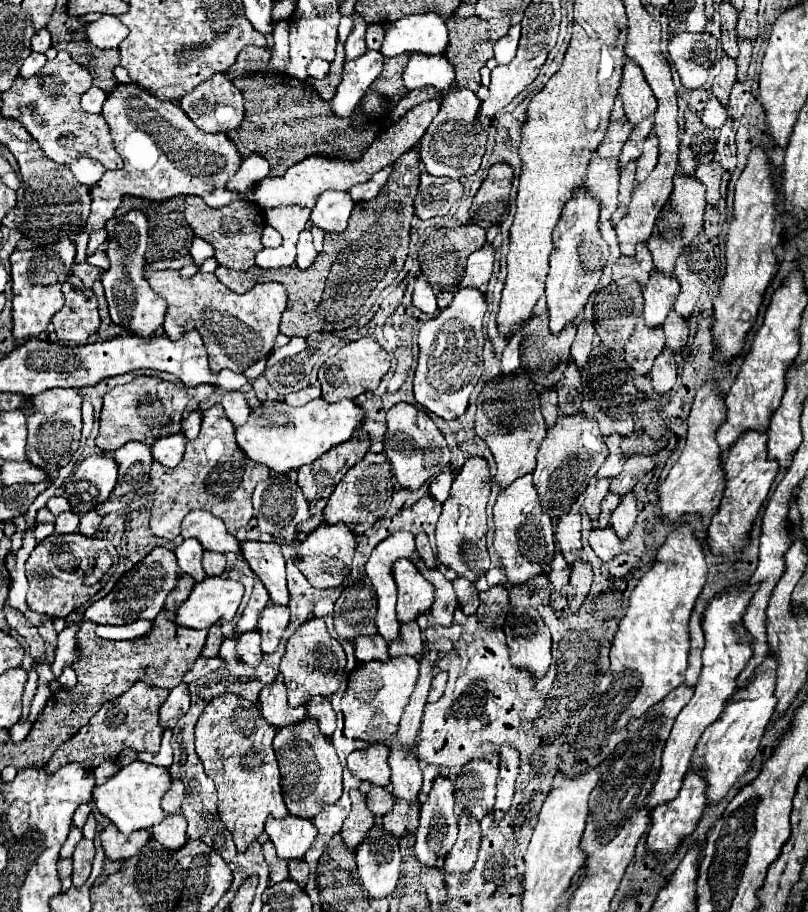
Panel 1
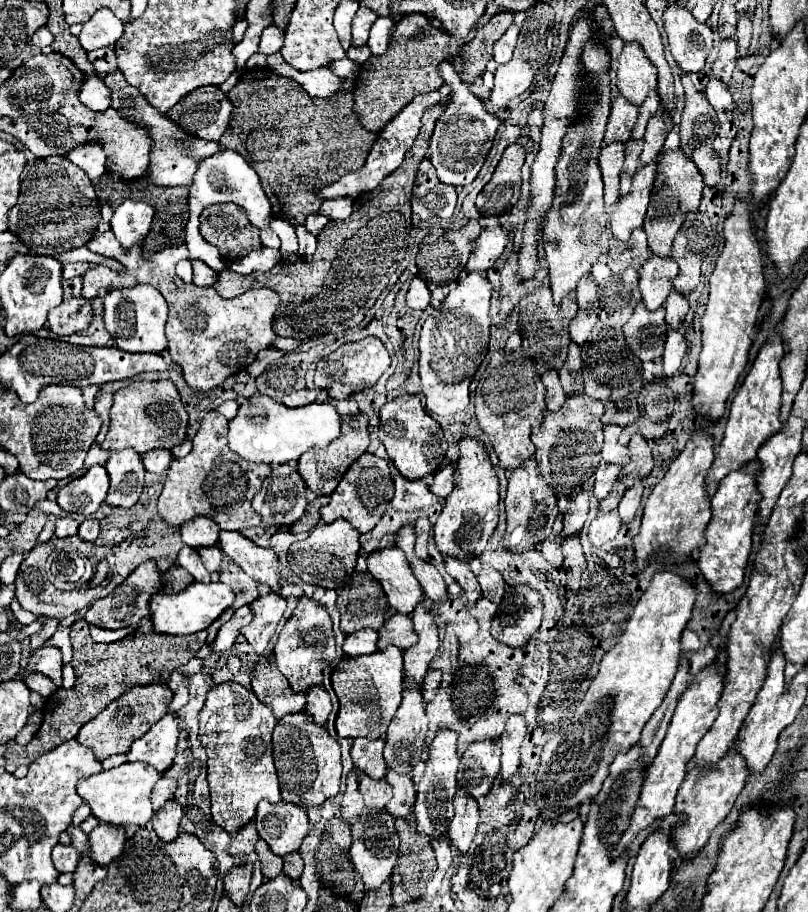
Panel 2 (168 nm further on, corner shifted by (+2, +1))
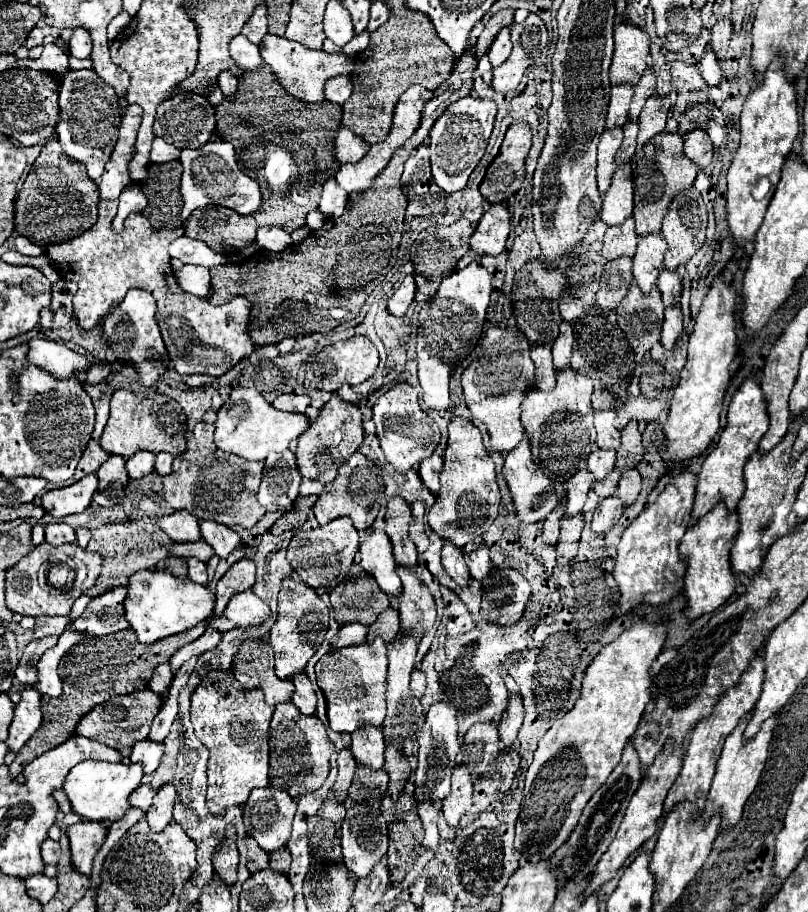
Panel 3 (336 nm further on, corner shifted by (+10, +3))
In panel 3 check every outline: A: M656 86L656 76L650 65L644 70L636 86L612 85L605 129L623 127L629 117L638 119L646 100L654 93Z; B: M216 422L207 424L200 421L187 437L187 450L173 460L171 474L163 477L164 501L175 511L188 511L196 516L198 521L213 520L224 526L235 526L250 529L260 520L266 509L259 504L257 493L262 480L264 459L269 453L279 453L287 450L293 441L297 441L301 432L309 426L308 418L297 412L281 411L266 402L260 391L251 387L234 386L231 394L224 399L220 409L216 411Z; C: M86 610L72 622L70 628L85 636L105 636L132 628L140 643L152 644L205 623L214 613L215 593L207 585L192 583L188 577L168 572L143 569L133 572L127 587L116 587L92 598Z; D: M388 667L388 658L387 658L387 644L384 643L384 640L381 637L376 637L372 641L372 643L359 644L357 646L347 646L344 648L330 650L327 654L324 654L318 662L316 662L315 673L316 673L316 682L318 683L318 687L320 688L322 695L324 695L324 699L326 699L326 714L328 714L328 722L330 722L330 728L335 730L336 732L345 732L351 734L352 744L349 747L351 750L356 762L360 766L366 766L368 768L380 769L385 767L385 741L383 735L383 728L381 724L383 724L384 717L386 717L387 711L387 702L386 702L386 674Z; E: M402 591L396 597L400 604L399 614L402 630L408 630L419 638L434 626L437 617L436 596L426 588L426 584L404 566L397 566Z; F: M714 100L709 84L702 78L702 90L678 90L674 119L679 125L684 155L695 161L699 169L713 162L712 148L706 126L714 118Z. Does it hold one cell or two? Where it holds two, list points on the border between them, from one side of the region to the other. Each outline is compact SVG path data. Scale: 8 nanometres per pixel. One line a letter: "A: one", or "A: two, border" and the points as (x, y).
A: two, border (633, 86), (633, 94), (628, 106), (629, 116)
B: two, border (214, 424), (214, 443), (217, 447), (246, 459), (262, 461)
C: two, border (127, 587), (122, 605), (123, 615), (129, 626)
D: two, border (380, 725), (364, 723), (350, 733)
E: one
F: one

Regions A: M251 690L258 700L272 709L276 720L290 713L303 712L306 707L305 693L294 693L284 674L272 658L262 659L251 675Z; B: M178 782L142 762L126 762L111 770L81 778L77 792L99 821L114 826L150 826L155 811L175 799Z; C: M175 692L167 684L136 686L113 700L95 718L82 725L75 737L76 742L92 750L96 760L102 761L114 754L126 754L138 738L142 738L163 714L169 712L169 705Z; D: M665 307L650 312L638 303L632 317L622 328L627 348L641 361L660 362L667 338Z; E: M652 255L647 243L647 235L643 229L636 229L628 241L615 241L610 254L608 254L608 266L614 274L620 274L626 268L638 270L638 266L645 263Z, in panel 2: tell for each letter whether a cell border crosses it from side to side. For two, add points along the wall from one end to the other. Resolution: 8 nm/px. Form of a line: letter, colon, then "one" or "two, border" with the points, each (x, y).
A: one
B: two, border (162, 774), (150, 792), (150, 801), (154, 811)
C: one
D: one
E: one

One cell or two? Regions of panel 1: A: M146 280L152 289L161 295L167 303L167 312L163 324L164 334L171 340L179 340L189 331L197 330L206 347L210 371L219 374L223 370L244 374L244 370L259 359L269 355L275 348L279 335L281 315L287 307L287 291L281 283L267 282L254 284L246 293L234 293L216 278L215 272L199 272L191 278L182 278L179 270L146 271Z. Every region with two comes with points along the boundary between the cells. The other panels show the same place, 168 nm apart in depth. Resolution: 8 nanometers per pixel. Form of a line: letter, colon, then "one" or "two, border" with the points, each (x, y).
A: one

